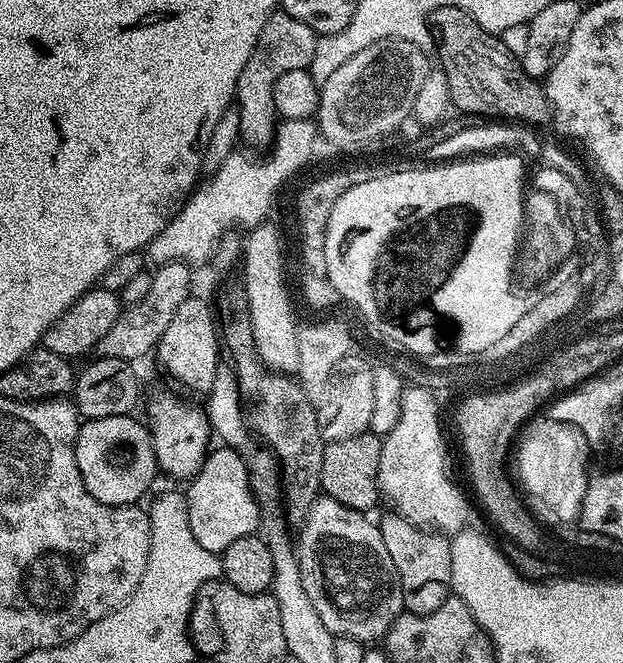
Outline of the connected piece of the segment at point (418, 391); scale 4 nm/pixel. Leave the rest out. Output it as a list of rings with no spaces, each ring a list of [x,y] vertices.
[[[405,387],[402,394],[402,410],[394,430],[383,437],[382,458],[378,462],[378,486],[381,497],[393,504],[395,515],[404,516],[412,524],[441,534],[455,534],[469,527],[468,500],[464,492],[448,477],[448,448],[440,433],[440,408],[436,405],[437,393],[431,388]]]

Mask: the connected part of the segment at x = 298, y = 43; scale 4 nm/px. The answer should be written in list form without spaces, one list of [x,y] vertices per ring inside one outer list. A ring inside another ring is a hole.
[[[283,10],[273,12],[266,26],[262,26],[254,54],[250,54],[250,62],[242,66],[242,74],[238,74],[234,101],[234,107],[240,111],[240,139],[249,149],[264,150],[271,145],[278,127],[274,82],[278,82],[278,78],[290,70],[308,68],[314,58],[317,39],[316,32],[310,30],[306,22],[298,22],[298,18]]]

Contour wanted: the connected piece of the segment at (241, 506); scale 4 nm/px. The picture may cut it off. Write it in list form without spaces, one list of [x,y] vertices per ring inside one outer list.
[[[227,446],[213,447],[205,456],[202,466],[196,471],[195,476],[186,484],[186,495],[188,497],[188,509],[190,510],[190,531],[194,538],[206,550],[222,554],[226,546],[238,542],[238,538],[246,538],[257,531],[262,517],[262,509],[256,500],[255,494],[250,486],[248,467],[243,455],[237,449]]]

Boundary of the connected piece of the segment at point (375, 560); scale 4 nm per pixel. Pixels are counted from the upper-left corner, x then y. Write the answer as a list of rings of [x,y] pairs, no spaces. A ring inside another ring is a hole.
[[[321,494],[299,525],[296,548],[302,586],[306,586],[306,594],[314,602],[314,611],[326,630],[337,638],[345,636],[361,642],[379,641],[404,612],[398,570],[394,570],[386,542],[382,542],[379,523],[368,518],[365,513]]]

